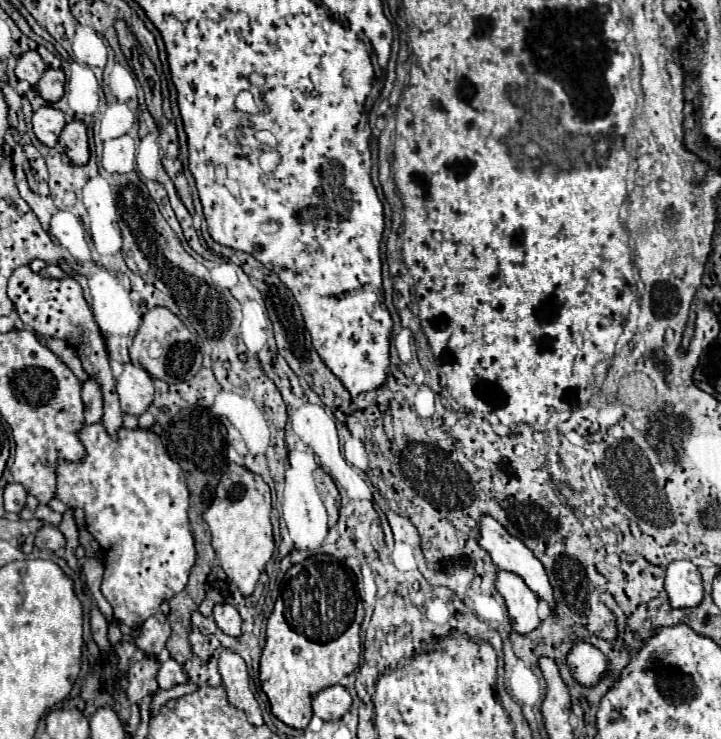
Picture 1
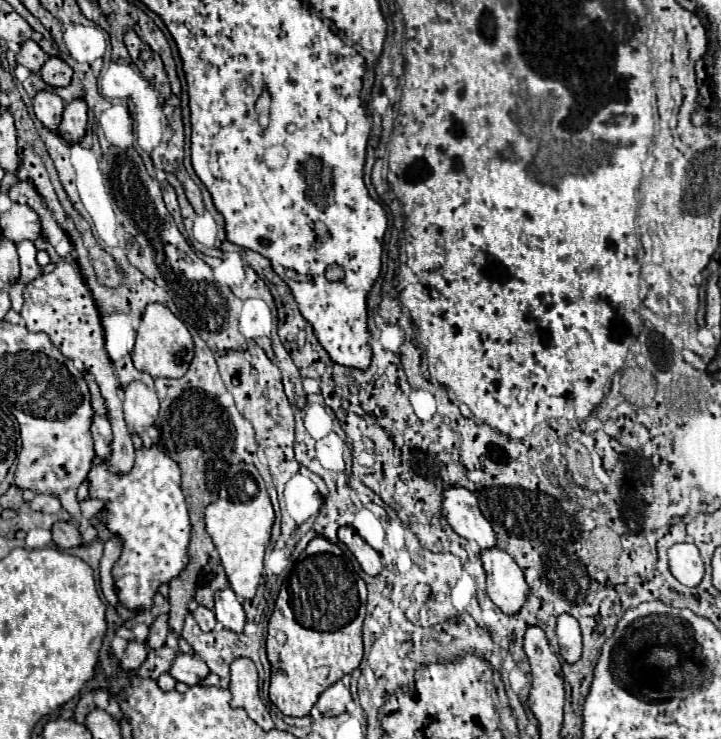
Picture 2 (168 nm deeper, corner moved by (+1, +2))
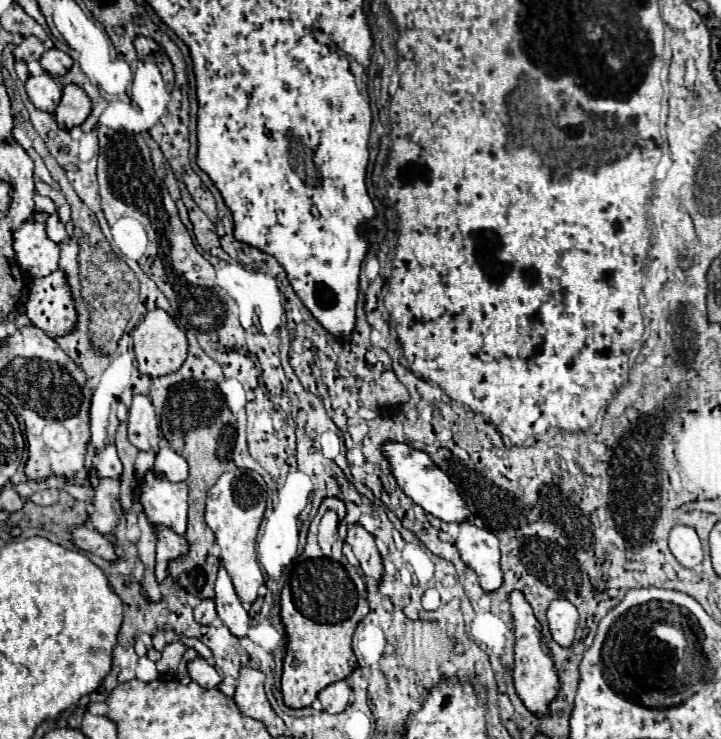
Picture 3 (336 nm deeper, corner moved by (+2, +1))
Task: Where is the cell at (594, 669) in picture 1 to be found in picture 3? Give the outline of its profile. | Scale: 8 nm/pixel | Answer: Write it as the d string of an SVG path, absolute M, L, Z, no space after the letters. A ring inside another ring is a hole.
M560 598L554 600L548 608L548 626L554 642L558 642L562 648L570 648L574 644L576 636L576 624L578 624L578 610L568 600Z

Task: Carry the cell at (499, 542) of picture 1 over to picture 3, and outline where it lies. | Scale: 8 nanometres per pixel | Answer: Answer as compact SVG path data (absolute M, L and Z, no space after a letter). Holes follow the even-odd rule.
M388 442L384 444L384 454L392 464L392 474L398 482L398 486L404 490L404 494L408 498L412 498L418 506L422 506L426 512L430 512L432 516L444 520L444 522L454 522L454 524L462 524L470 520L470 510L462 498L462 494L458 492L458 486L448 478L446 472L442 472L426 452L414 450L406 444L398 444L398 442Z

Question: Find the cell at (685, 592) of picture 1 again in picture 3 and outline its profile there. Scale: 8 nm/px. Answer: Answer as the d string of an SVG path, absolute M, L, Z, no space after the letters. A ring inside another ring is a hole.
M674 526L668 538L668 546L684 568L696 568L702 562L702 546L698 534L688 526Z

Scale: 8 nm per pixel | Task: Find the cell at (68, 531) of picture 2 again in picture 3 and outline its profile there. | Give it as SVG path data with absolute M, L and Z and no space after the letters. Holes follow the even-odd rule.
M84 524L82 526L72 526L70 534L72 534L72 542L74 542L76 548L80 548L84 552L92 552L92 554L96 554L104 560L114 560L116 558L112 542L108 542L94 528L88 528Z

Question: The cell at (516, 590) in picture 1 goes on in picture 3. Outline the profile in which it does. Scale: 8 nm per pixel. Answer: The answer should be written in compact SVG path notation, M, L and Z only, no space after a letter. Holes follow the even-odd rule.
M464 522L460 526L456 546L466 566L470 566L478 574L482 590L494 592L502 586L504 580L500 568L500 546L498 538L492 532Z

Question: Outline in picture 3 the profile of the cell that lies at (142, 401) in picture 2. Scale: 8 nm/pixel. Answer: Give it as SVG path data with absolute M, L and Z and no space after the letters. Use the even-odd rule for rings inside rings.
M134 396L128 410L128 438L138 450L158 452L158 420L148 396Z

